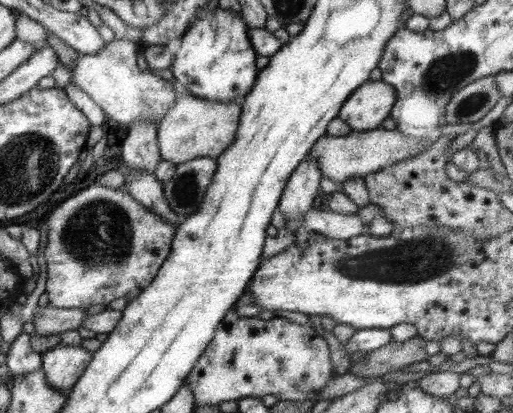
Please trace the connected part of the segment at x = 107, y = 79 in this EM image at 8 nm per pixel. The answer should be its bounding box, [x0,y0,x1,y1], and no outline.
[69,37,175,126]

